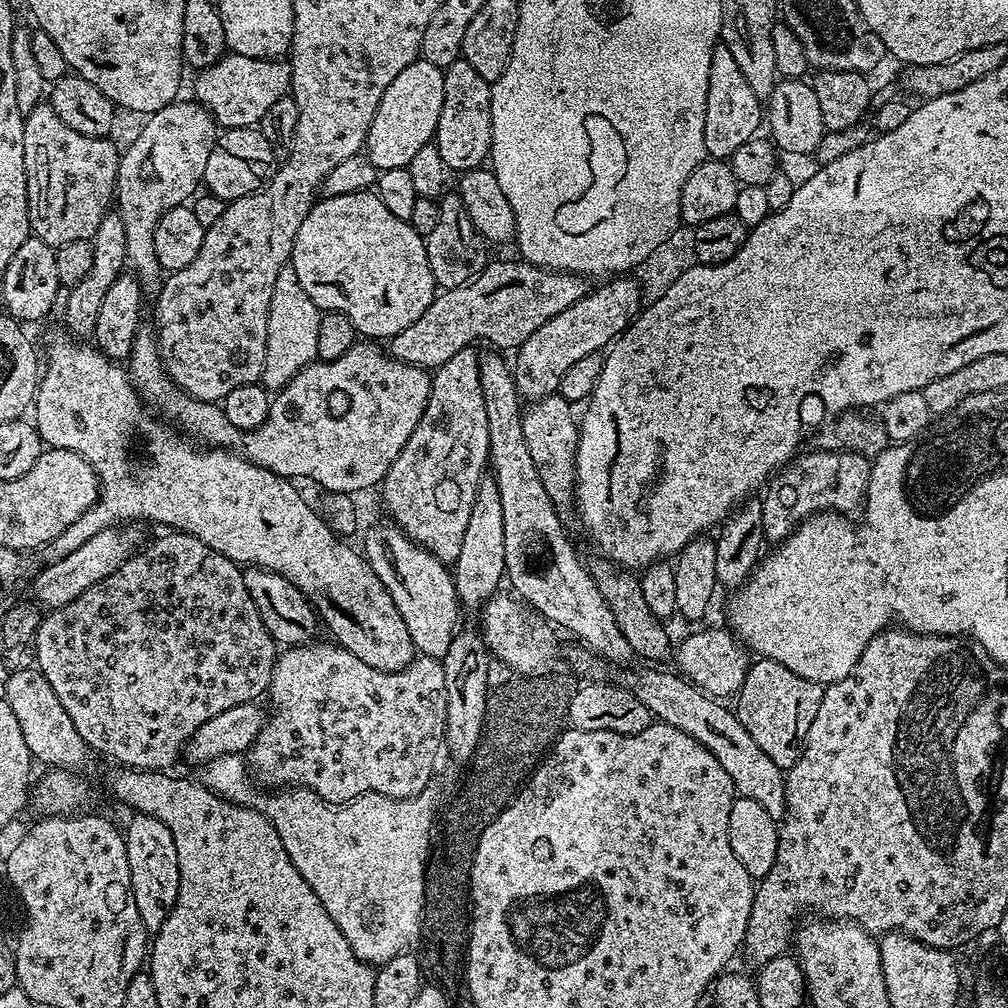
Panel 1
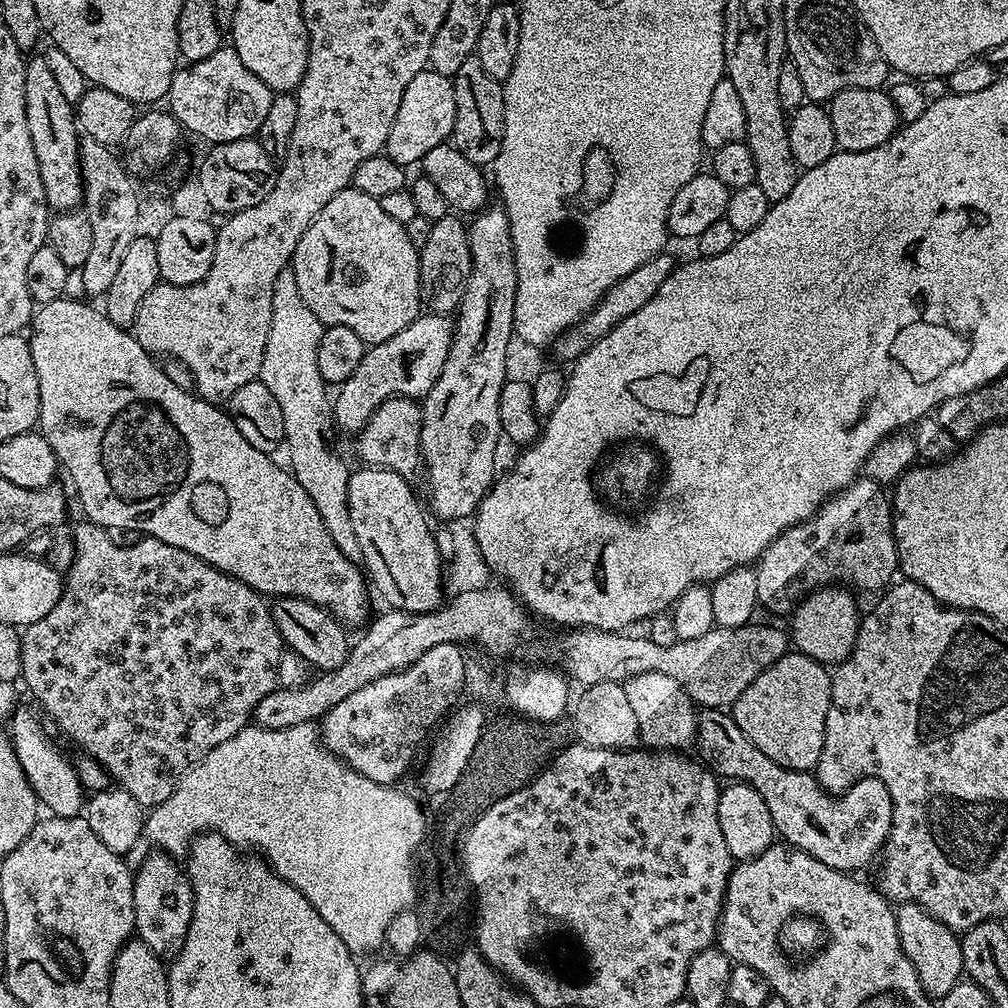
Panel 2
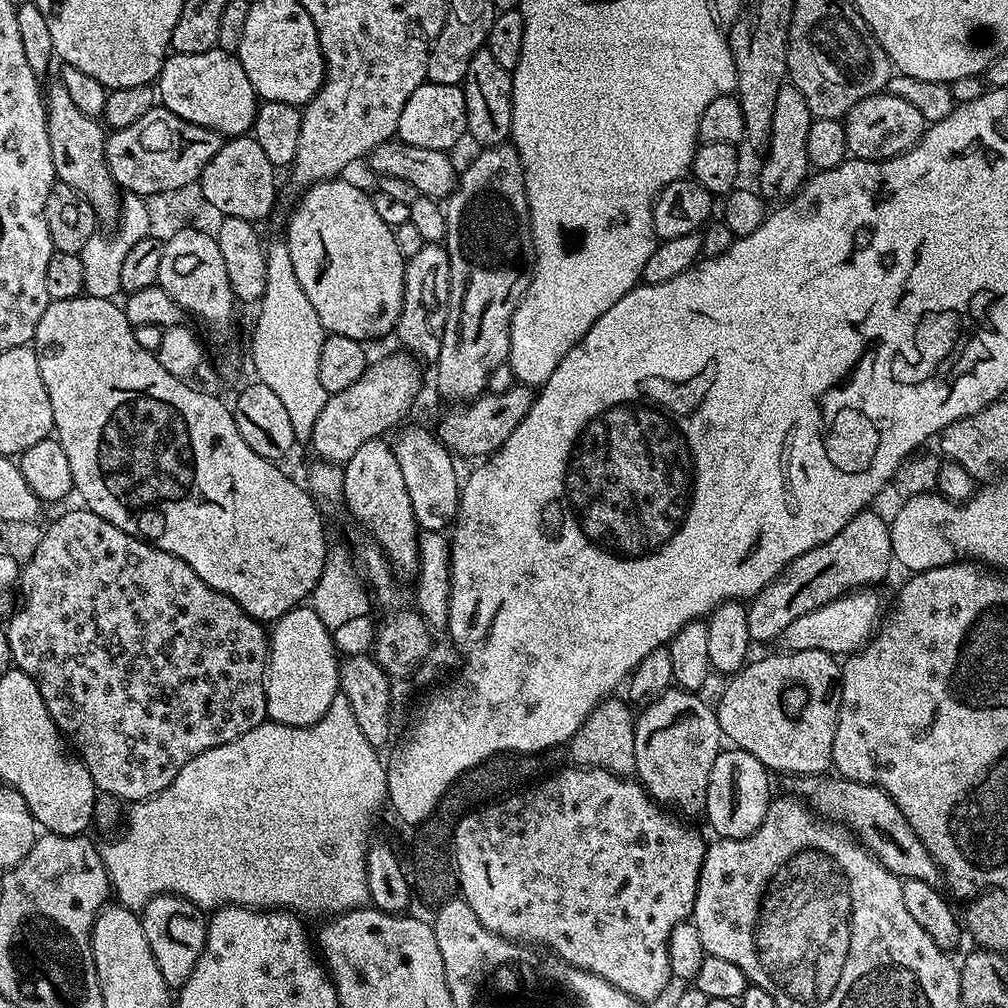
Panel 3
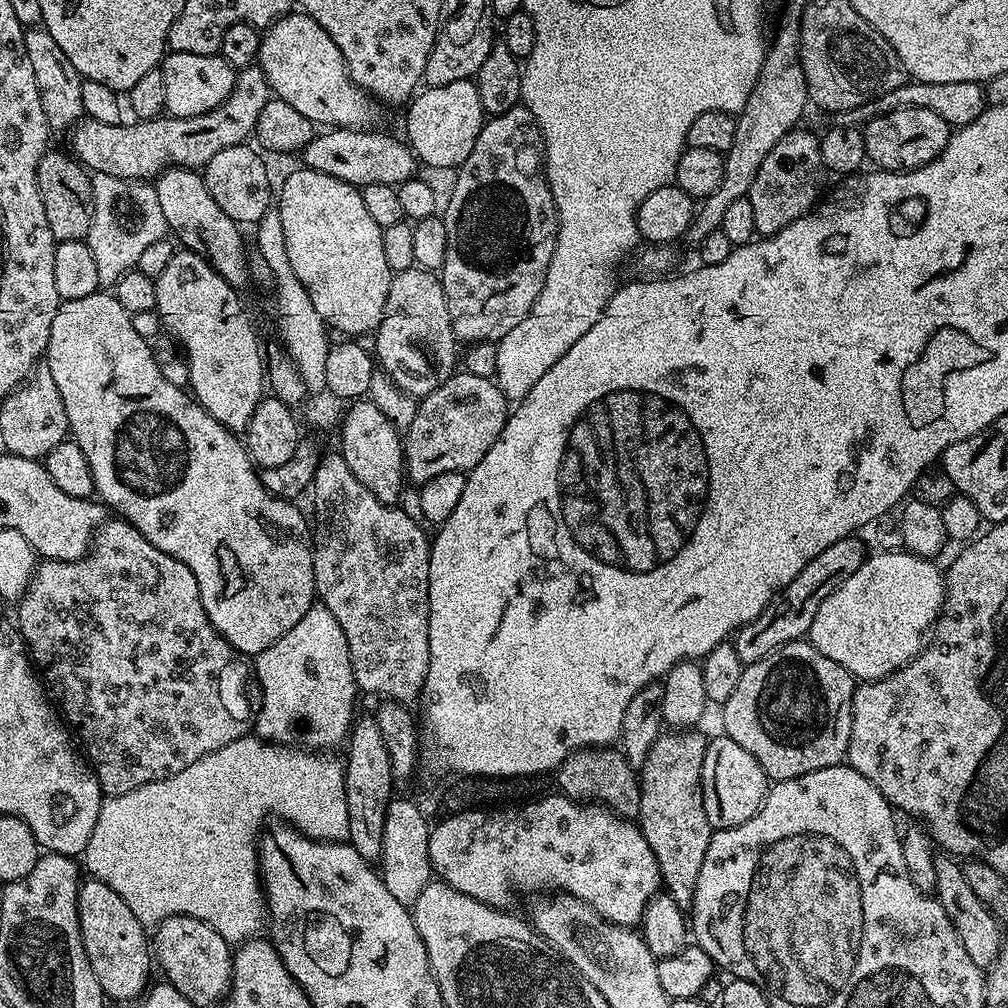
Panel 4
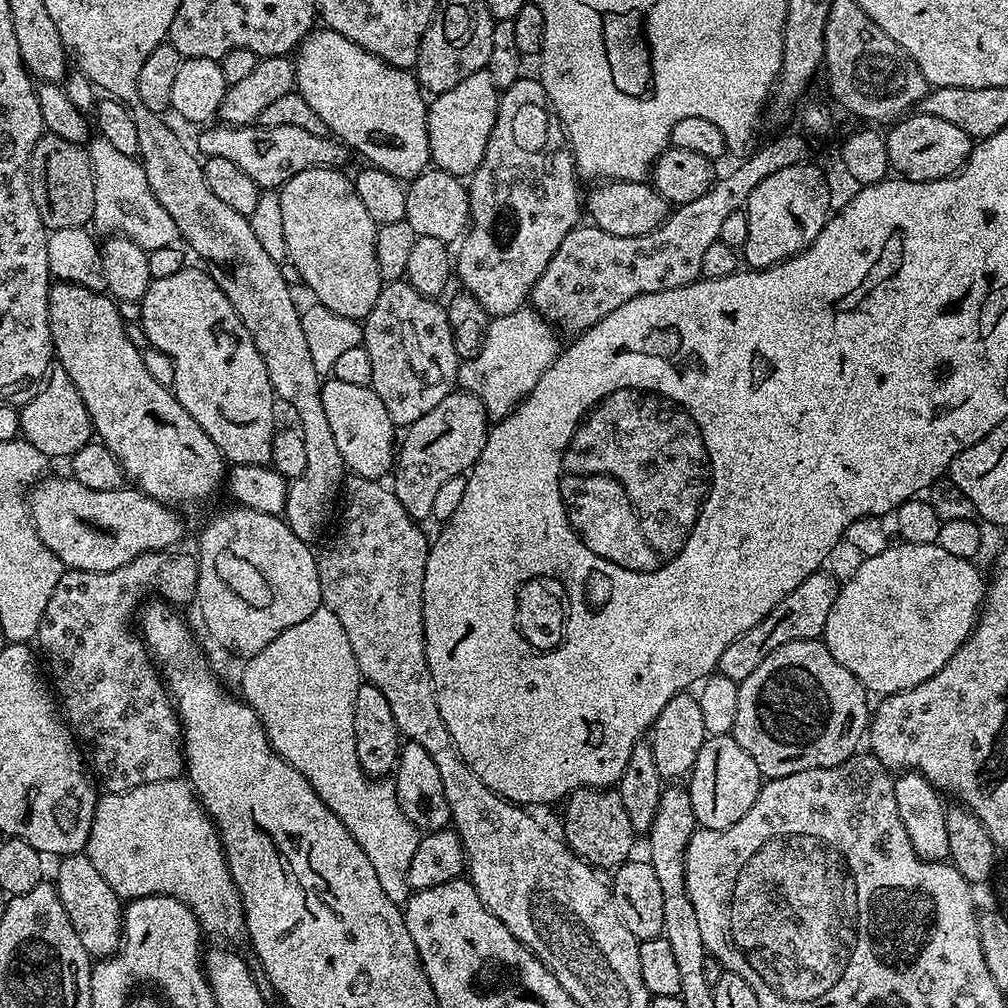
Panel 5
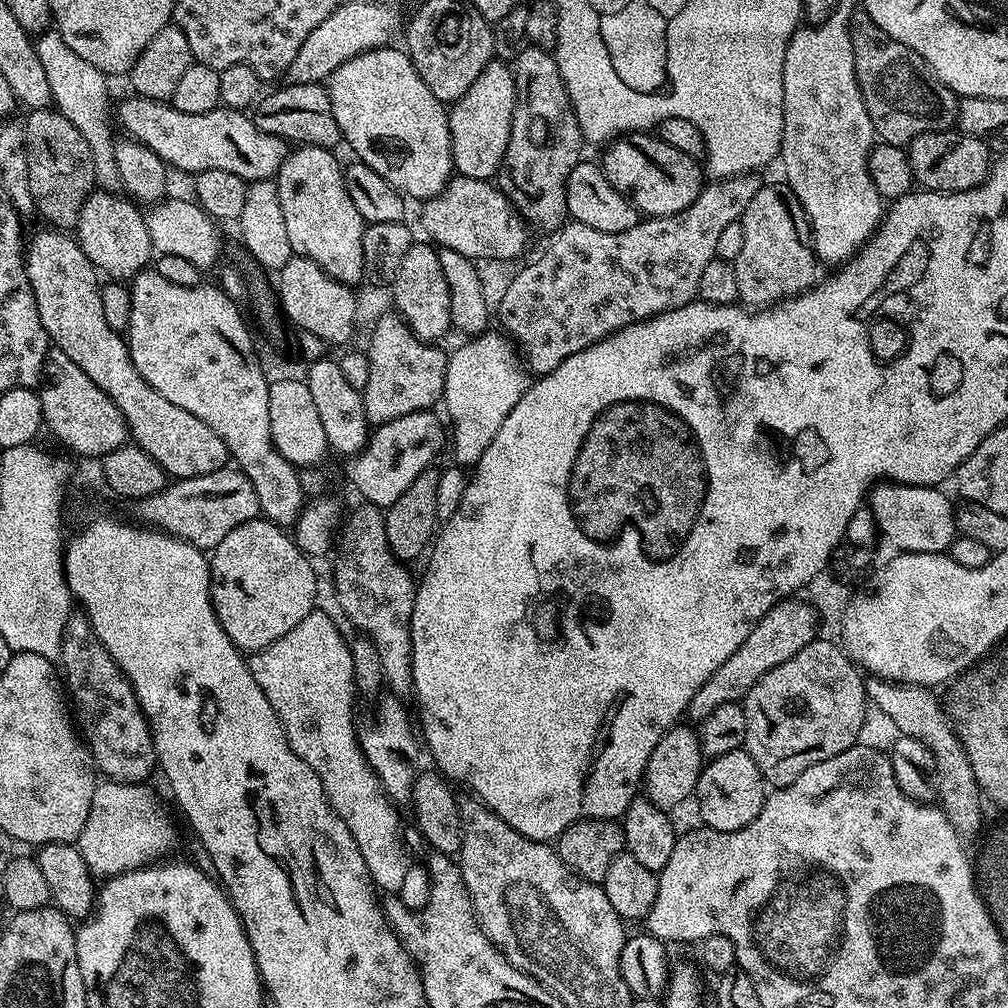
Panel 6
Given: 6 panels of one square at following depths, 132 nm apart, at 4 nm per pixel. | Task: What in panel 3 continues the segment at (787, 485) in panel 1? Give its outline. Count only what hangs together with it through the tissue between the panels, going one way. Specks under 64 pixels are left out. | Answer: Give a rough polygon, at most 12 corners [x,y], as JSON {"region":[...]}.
{"region":[[859,512],[751,597],[752,641],[876,586],[889,521]]}

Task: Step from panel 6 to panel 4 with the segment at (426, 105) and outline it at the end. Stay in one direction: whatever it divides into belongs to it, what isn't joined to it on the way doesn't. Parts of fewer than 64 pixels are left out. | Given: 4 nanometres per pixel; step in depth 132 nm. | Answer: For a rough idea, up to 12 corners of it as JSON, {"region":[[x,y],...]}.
{"region":[[305,12],[260,37],[273,97],[317,126],[373,127],[371,97]]}

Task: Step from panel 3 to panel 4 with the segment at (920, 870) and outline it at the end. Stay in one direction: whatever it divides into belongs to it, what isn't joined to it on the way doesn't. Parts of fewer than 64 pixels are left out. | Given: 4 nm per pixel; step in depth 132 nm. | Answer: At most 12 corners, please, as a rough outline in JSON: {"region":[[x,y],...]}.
{"region":[[936,856],[934,895],[982,970],[1005,933],[959,859]]}

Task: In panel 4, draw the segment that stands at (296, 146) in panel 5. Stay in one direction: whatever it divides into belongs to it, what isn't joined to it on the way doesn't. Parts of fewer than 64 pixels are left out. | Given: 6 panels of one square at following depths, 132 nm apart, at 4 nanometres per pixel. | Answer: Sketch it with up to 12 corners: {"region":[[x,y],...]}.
{"region":[[329,127],[303,167],[358,189],[417,175],[403,139]]}

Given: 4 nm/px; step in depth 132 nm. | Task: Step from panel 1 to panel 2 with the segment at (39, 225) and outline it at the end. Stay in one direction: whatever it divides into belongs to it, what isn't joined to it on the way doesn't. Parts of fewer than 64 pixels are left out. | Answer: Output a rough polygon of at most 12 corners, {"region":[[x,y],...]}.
{"region":[[43,55],[24,65],[26,126],[49,209],[84,199],[74,106]]}

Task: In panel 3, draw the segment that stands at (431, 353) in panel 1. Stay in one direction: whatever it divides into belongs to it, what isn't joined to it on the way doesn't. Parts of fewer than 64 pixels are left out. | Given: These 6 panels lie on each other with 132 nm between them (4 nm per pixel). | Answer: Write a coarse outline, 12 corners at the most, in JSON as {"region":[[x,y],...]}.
{"region":[[373,359],[329,395],[310,447],[343,464],[411,410],[421,365]]}

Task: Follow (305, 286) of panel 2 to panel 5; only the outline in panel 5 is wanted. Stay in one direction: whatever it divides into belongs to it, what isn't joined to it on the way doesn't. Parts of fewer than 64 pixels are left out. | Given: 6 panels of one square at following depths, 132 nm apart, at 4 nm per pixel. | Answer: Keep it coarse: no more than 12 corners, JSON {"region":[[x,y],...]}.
{"region":[[339,167],[279,189],[287,263],[360,322],[382,287],[378,226]]}

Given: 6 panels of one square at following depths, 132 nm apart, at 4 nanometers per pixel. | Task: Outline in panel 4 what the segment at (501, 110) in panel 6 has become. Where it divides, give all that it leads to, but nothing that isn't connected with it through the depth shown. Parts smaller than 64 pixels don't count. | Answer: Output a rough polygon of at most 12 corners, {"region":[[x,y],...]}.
{"region":[[472,80],[425,87],[406,111],[421,165],[459,169],[486,119]]}

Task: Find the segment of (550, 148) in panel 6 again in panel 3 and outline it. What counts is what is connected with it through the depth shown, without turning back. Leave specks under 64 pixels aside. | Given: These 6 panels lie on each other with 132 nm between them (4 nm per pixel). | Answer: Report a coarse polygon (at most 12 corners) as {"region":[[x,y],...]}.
{"region":[[481,147],[447,197],[436,388],[507,361],[534,253],[520,155]]}

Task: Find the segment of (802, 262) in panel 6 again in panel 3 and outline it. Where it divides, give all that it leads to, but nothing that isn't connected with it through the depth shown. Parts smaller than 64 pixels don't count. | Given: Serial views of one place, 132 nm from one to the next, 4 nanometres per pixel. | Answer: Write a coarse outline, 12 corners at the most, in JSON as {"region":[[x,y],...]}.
{"region":[[791,82],[774,102],[758,191],[795,196],[808,179],[813,119]]}

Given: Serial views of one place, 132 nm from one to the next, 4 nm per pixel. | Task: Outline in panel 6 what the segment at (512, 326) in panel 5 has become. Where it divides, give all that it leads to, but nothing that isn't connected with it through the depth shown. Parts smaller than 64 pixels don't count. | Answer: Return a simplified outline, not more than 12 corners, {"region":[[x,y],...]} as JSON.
{"region":[[503,331],[448,356],[442,405],[475,466],[530,376]]}

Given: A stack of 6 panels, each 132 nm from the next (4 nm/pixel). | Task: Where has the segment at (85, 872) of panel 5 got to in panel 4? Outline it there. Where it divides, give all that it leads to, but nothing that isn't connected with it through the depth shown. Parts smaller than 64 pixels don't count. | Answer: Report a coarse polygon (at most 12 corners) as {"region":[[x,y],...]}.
{"region":[[106,886],[78,894],[82,946],[105,997],[135,1002],[154,956],[146,926]]}

